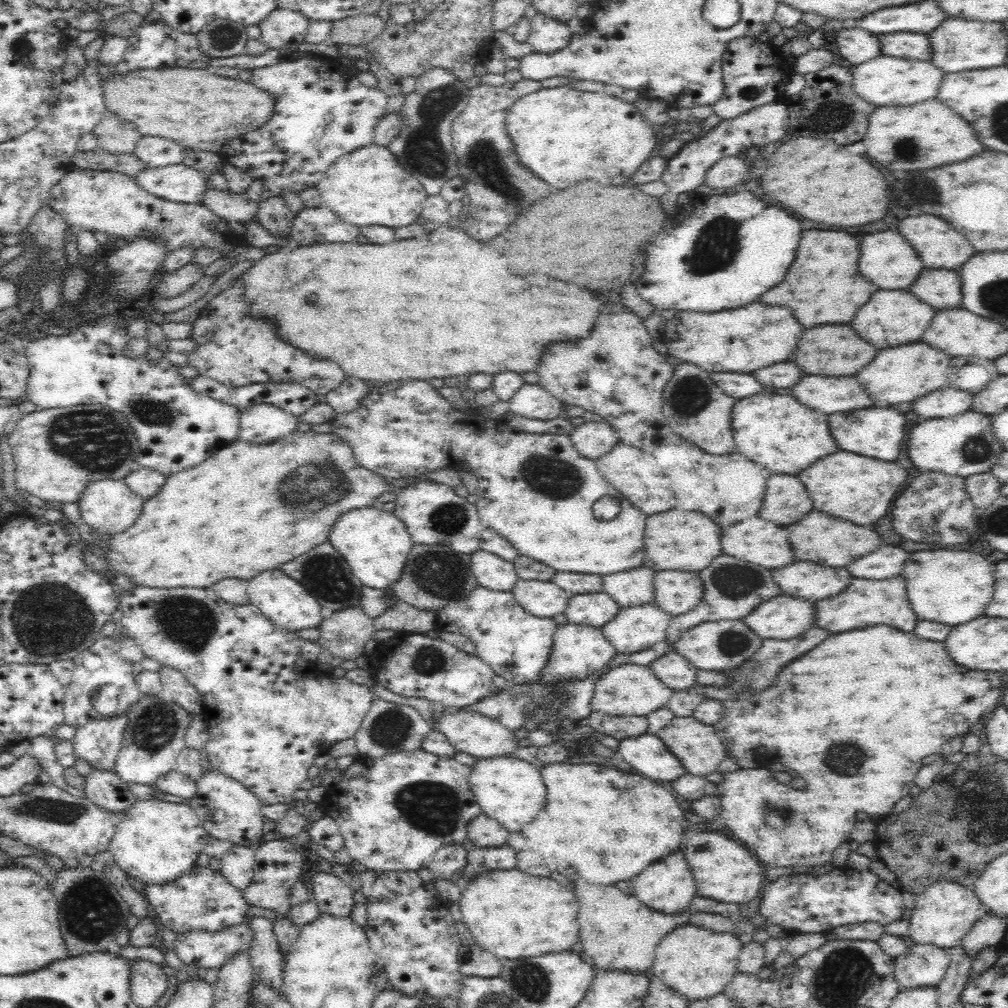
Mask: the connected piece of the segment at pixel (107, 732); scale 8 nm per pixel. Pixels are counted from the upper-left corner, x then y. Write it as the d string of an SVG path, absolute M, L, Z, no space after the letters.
M124 714L90 721L86 726L77 727L75 735L71 739L75 761L86 762L97 772L116 773L116 757L120 750L126 724L128 724L128 719Z

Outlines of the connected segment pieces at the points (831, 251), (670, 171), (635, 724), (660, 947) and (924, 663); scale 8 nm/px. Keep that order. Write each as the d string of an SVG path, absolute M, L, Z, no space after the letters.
M804 230L800 244L796 248L796 258L794 258L784 282L780 282L776 288L768 290L768 294L762 294L758 298L758 302L790 308L792 314L796 316L796 320L802 324L802 328L820 326L826 322L832 322L832 324L850 322L854 318L856 310L860 306L864 306L864 302L868 302L868 298L878 290L876 286L872 286L868 280L864 280L858 274L858 258L860 258L858 240L854 236L844 234L844 232L832 232L832 230Z
M786 100L770 102L764 106L750 109L732 120L724 120L716 124L707 135L699 136L696 140L686 143L673 157L667 160L666 170L660 180L666 184L670 192L682 194L694 190L700 191L706 172L721 158L736 157L739 152L750 146L766 146L776 142L788 132L788 111Z
M591 711L584 722L594 728L596 732L613 736L619 741L646 734L649 727L647 715L616 716L596 711Z
M692 923L679 926L656 945L651 975L689 1002L710 999L724 993L737 974L742 946L736 931L718 934Z
M870 626L870 628L864 628L864 630L850 630L850 632L844 632L844 634L830 636L820 646L810 650L806 656L802 656L796 662L788 664L778 674L774 686L759 693L752 693L749 697L723 701L722 705L725 711L722 712L722 718L712 725L716 734L720 737L724 752L727 752L731 757L734 756L736 750L740 754L740 750L744 750L744 744L748 744L748 742L750 744L764 744L764 746L768 746L764 750L770 750L770 752L780 750L780 762L784 766L788 766L790 770L798 772L798 776L806 782L805 791L794 790L794 788L788 788L784 784L778 784L778 781L770 775L769 770L738 769L735 772L723 775L722 780L716 784L716 795L720 799L721 808L719 817L724 820L724 826L732 832L735 840L740 840L740 843L748 848L752 854L758 856L760 862L764 862L768 866L780 866L780 868L788 868L789 866L790 868L805 867L808 869L816 866L823 867L826 863L831 862L834 850L842 842L850 841L852 827L857 821L854 817L859 811L872 814L874 821L879 821L892 810L892 806L902 796L908 795L909 787L913 785L912 780L923 768L922 758L926 758L930 754L941 754L943 744L948 738L967 732L972 724L978 723L978 720L984 716L984 712L992 704L999 703L1005 683L1005 680L1000 680L1000 674L1002 673L989 672L984 674L984 672L972 672L972 670L968 670L964 666L958 666L958 664L952 662L952 658L944 650L944 644L922 640L922 638L916 638L912 632L904 634L904 632L894 630L890 626Z

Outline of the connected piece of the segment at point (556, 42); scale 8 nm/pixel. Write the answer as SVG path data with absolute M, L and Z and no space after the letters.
M536 14L531 20L531 32L526 42L534 53L553 53L566 48L572 40L567 24Z

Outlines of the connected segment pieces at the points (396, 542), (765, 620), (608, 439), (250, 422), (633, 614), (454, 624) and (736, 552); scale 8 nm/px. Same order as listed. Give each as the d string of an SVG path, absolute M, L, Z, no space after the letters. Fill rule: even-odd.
M372 505L342 514L336 520L336 526L332 528L328 540L350 565L352 573L360 579L362 586L372 587L374 590L384 590L400 578L405 558L413 546L404 523L392 513Z
M780 594L760 602L741 622L761 639L786 640L812 626L814 610L806 600Z
M587 418L588 420L580 420L580 424L575 424L568 437L578 453L595 461L608 454L608 451L619 442L619 438L616 429L608 423Z
M270 404L242 409L236 440L254 445L276 442L295 431L297 416Z
M652 603L634 606L621 609L601 631L617 654L631 655L665 640L672 617Z
M483 586L476 587L464 600L452 602L436 611L435 626L438 631L460 632L470 638L475 646L474 654L482 659L494 674L502 676L507 685L534 683L552 652L553 636L557 629L553 618L537 618L526 613L516 602L512 591L498 592Z
M759 517L744 520L736 526L730 526L730 530L726 530L726 534L722 534L722 538L720 538L722 554L746 560L750 565L758 565L769 571L772 568L784 568L794 562L794 554L788 544L788 530L776 526L772 521L766 521ZM726 534L730 534L730 536L726 536Z

